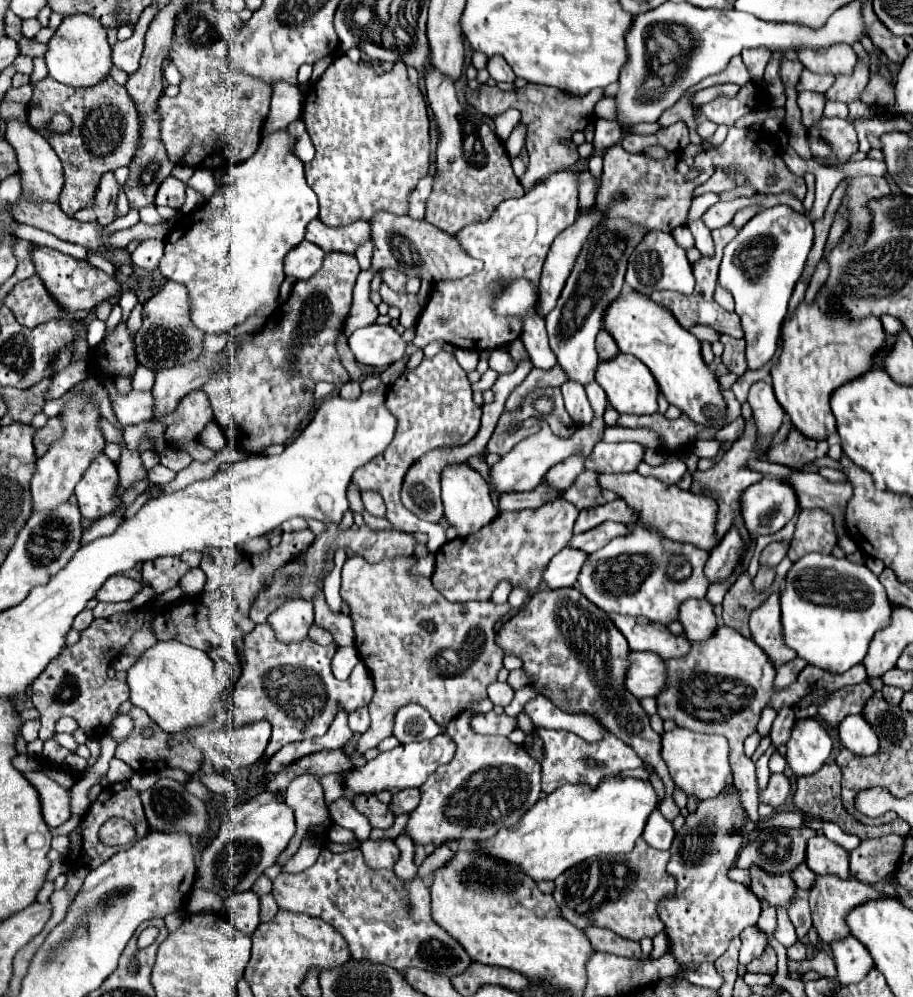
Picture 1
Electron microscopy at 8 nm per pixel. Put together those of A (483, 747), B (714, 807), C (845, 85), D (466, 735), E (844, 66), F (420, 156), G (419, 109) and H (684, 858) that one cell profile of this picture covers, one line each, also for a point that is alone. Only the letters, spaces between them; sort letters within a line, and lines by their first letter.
A D
B H
C
E
F G

